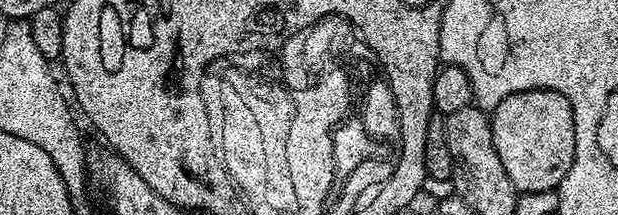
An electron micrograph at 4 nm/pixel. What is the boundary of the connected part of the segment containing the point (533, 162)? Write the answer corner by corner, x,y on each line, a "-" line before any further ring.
526,90
513,96
505,96
490,115
492,138
497,154
509,172
509,180
519,194
554,191
565,180
569,168
575,165
575,117
573,108
561,92
552,90

